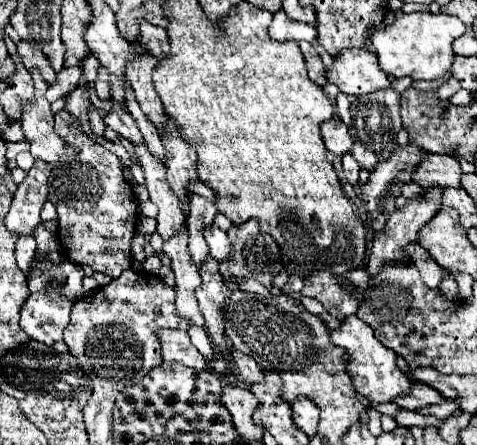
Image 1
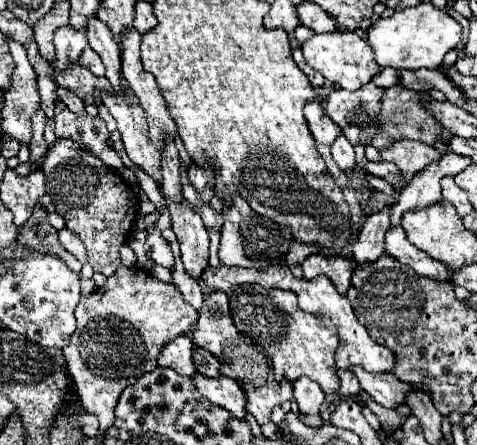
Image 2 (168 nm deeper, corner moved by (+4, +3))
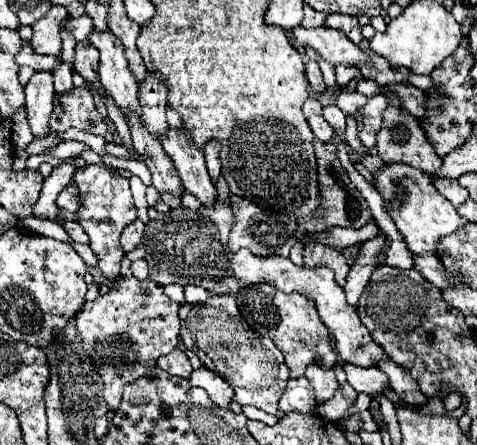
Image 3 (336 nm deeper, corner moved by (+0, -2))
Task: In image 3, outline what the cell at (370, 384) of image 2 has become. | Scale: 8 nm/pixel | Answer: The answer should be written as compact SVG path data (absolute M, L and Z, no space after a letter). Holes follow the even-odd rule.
M350 363L344 365L346 381L358 391L358 393L382 393L384 387L388 387L386 375L378 367L354 367Z

